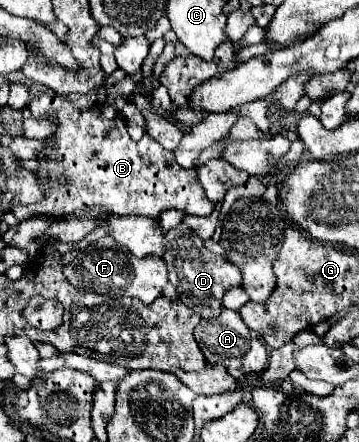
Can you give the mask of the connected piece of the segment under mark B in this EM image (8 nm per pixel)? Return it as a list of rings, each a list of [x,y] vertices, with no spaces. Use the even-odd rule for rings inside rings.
[[[42,89],[30,99],[28,109],[34,117],[50,113],[56,115],[60,121],[60,129],[56,131],[56,135],[44,141],[44,153],[40,157],[40,169],[36,173],[40,185],[44,187],[44,193],[48,195],[48,199],[44,199],[44,205],[48,203],[48,215],[64,217],[90,205],[104,205],[108,211],[114,211],[116,215],[144,215],[152,219],[158,219],[158,215],[164,209],[172,207],[198,217],[208,217],[214,211],[214,203],[204,195],[204,187],[200,187],[196,171],[178,167],[172,151],[164,149],[148,133],[140,141],[130,139],[126,123],[114,107],[96,105],[90,109],[76,109],[66,95],[56,95],[50,89]]]

